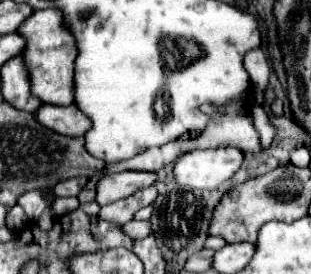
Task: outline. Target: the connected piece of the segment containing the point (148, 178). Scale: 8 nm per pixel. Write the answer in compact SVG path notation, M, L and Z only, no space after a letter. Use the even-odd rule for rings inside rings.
M122 171L122 173L110 173L98 179L96 183L96 203L100 207L110 205L118 199L124 199L138 189L150 187L156 183L154 173L142 173L142 171Z

